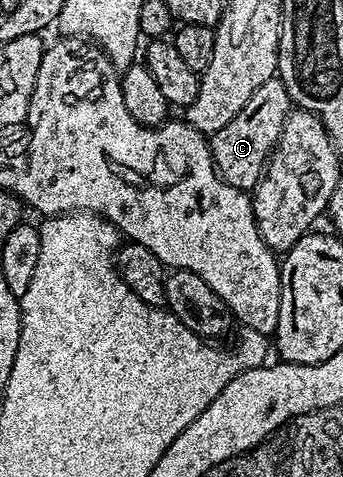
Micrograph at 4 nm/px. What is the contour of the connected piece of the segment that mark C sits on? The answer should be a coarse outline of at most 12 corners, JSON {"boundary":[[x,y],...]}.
{"boundary":[[276,77],[210,136],[219,176],[250,192],[293,104]]}

